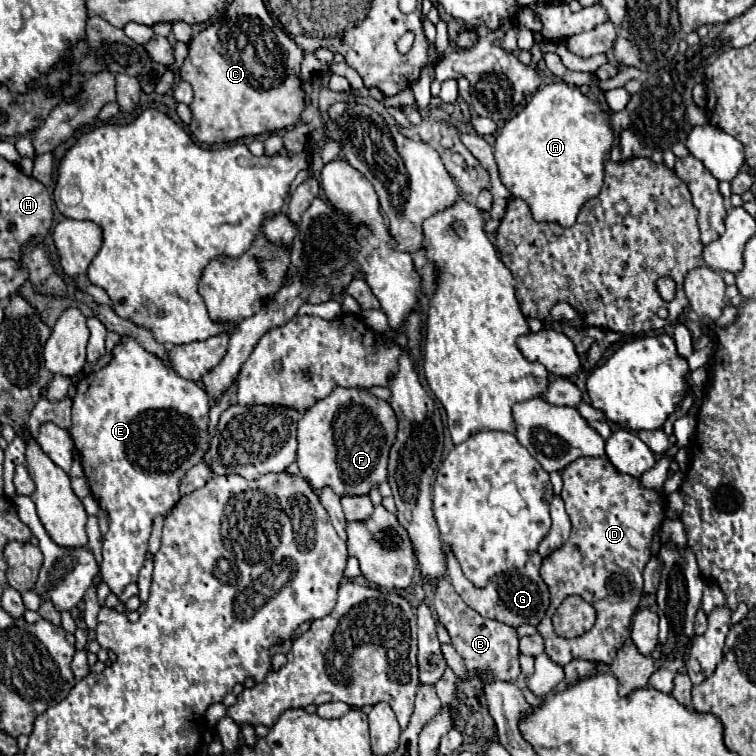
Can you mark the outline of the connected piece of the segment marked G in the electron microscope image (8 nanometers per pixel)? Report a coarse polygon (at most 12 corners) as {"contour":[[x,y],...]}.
{"contour":[[442,544],[456,594],[484,618],[536,626],[548,608],[538,552],[478,588]]}

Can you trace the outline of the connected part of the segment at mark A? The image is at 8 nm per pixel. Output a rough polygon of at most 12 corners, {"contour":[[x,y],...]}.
{"contour":[[580,88],[536,90],[494,142],[534,220],[572,226],[612,146]]}

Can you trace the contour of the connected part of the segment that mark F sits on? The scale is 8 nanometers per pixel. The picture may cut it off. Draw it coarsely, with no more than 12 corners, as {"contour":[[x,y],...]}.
{"contour":[[332,390],[298,424],[314,490],[386,480],[396,416],[368,390]]}

